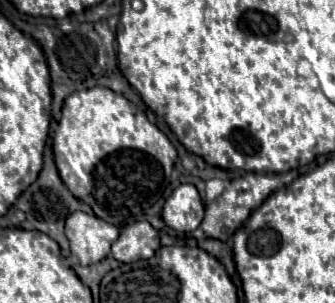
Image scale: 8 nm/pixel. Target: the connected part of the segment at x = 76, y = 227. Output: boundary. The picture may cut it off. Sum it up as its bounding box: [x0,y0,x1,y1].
[65,212,119,266]

